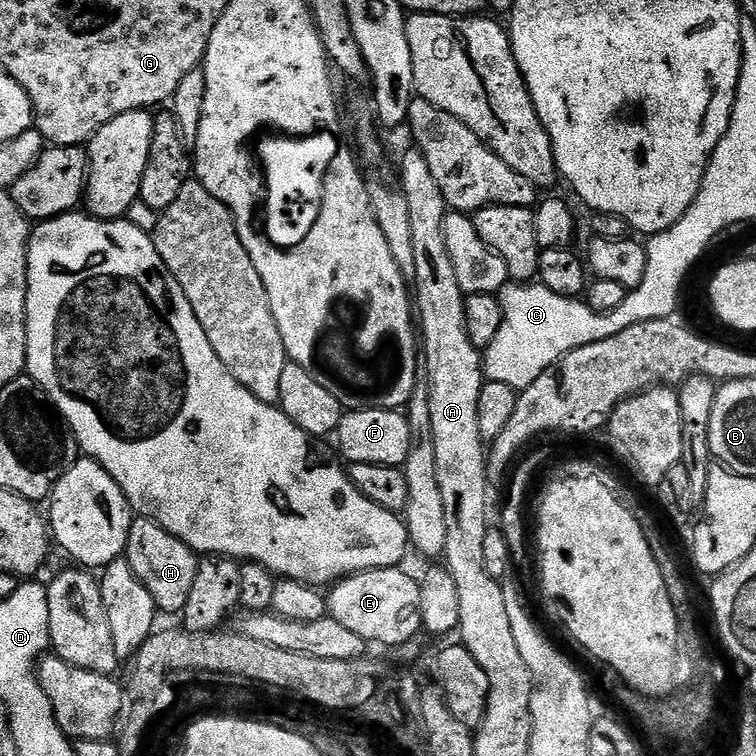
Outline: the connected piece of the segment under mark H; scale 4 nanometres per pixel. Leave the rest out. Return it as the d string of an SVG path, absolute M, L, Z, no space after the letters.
M136 518L130 526L130 538L124 556L142 586L150 590L150 598L154 598L161 613L183 613L186 598L190 598L190 590L194 587L194 574L198 574L198 556L189 544L170 534L170 530L163 528L157 520Z

